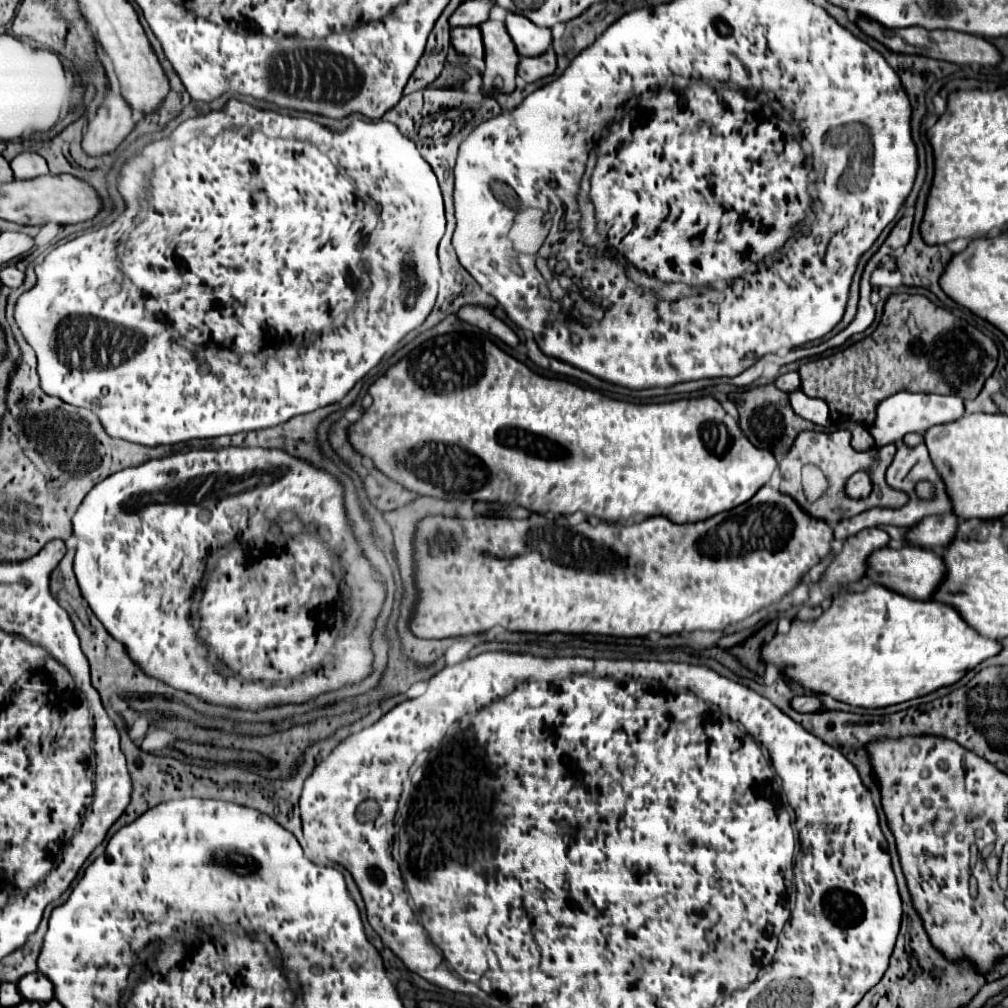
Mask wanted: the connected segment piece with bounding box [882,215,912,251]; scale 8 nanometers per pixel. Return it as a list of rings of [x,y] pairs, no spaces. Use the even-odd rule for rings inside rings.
[[[906,215],[906,217],[902,217],[902,219],[894,225],[894,229],[890,231],[888,239],[884,241],[882,251],[884,251],[884,249],[886,249],[886,251],[894,251],[894,249],[906,245],[908,239],[910,239],[910,229],[912,229],[912,217]],[[894,231],[896,231],[896,233],[894,233]]]

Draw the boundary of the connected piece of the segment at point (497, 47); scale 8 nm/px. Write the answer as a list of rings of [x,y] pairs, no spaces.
[[[484,21],[480,25],[482,39],[484,39],[484,61],[486,69],[482,73],[482,87],[484,95],[490,95],[494,77],[504,79],[502,93],[512,93],[516,89],[516,67],[520,55],[516,53],[514,41],[506,33],[506,25],[500,21]]]

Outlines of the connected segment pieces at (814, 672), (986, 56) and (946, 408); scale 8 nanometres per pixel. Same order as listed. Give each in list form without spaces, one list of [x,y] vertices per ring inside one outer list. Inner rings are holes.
[[[868,585],[866,591],[846,591],[832,599],[830,607],[812,621],[790,621],[786,635],[776,633],[760,649],[764,665],[776,665],[792,683],[818,695],[830,695],[856,707],[888,707],[914,697],[928,695],[938,687],[952,685],[986,657],[998,653],[1000,643],[980,637],[950,607],[934,601],[914,601],[882,585]]]
[[[862,15],[856,17],[856,25],[860,27],[862,33],[876,39],[878,43],[882,43],[886,49],[890,49],[894,53],[924,55],[924,57],[932,57],[932,59],[940,59],[940,61],[950,61],[950,63],[956,63],[956,65],[972,65],[972,63],[996,65],[1002,59],[998,49],[994,45],[990,45],[984,37],[978,37],[978,35],[968,35],[968,33],[958,33],[958,31],[940,31],[940,29],[928,31],[924,27],[890,29],[890,27],[884,27],[878,21],[872,21],[872,19],[862,17]]]
[[[898,391],[876,407],[876,421],[868,429],[874,437],[878,447],[898,443],[906,433],[920,433],[924,435],[926,429],[934,425],[944,425],[960,419],[964,415],[964,401],[958,395],[932,395],[932,393],[910,393],[910,391]]]

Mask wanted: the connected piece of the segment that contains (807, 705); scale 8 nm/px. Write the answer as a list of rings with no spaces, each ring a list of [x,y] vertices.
[[[794,695],[790,707],[796,709],[798,713],[814,713],[820,709],[820,701],[814,695]]]

